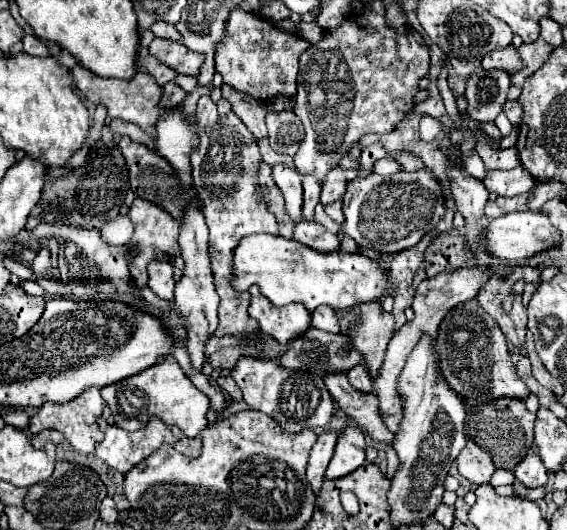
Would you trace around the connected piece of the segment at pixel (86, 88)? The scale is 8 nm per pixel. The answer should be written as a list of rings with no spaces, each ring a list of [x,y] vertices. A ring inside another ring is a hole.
[[[76,66],[70,70],[74,76],[74,84],[76,88],[92,102],[92,104],[102,104],[108,110],[110,118],[120,118],[124,122],[132,122],[136,124],[140,130],[144,130],[146,134],[150,134],[152,138],[156,138],[156,124],[162,118],[162,114],[170,108],[164,106],[160,102],[162,98],[162,88],[156,84],[156,80],[146,74],[146,72],[138,72],[132,80],[118,80],[118,78],[100,78],[92,72],[88,72],[84,66]]]

